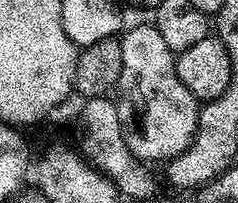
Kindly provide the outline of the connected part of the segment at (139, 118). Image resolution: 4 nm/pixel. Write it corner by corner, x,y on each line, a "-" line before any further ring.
156,25
133,26
120,35
123,48
123,72
117,82
115,101
117,103
117,118
121,122
121,135
125,137
125,143
135,157
142,163
153,162
168,163
171,158
178,158
197,135
197,112
199,103
197,97
189,91
179,80
177,75
177,60
171,48
159,36

